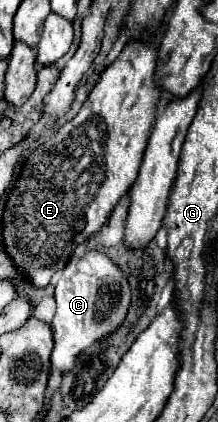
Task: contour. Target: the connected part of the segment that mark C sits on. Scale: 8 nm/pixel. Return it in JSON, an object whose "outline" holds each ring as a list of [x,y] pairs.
{"outline":[[[90,250],[82,258],[72,256],[64,268],[62,278],[56,284],[56,314],[52,318],[54,330],[54,350],[50,356],[52,368],[60,374],[66,374],[70,366],[78,360],[78,356],[110,336],[122,326],[130,306],[132,306],[132,288],[128,282],[128,274],[104,252]]]}

